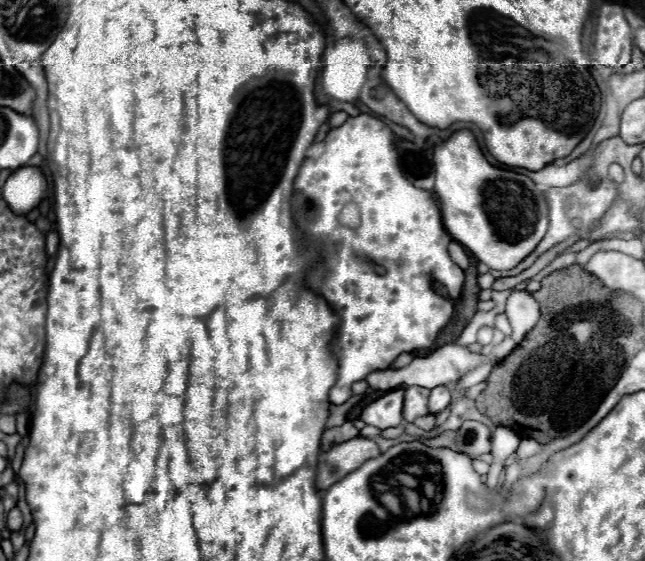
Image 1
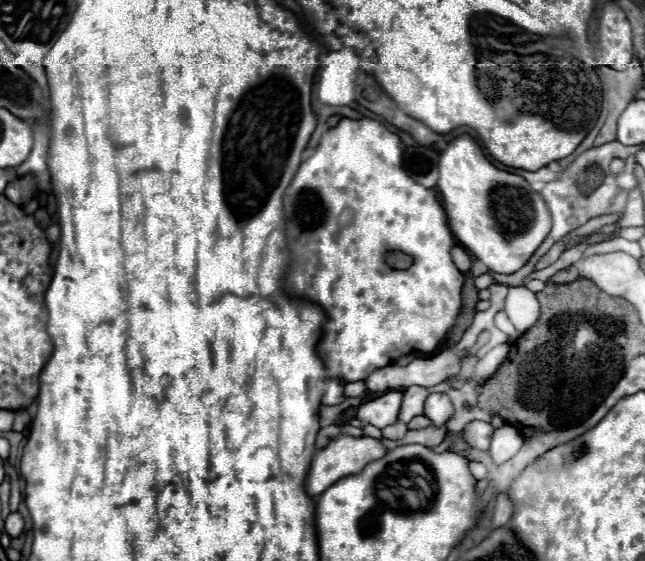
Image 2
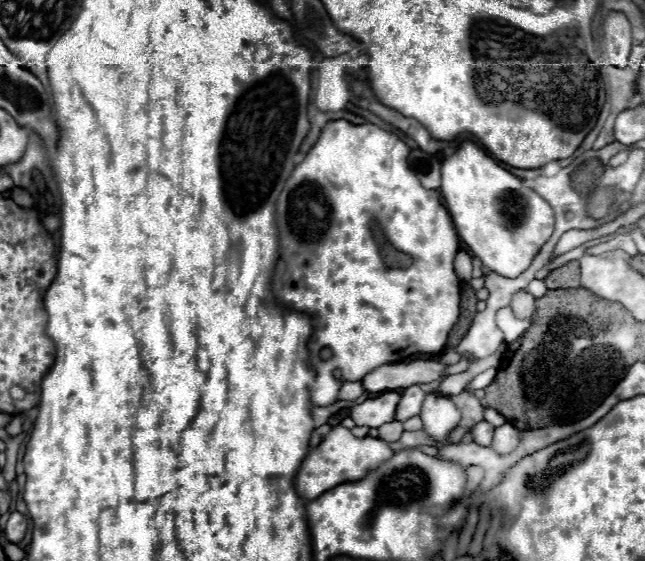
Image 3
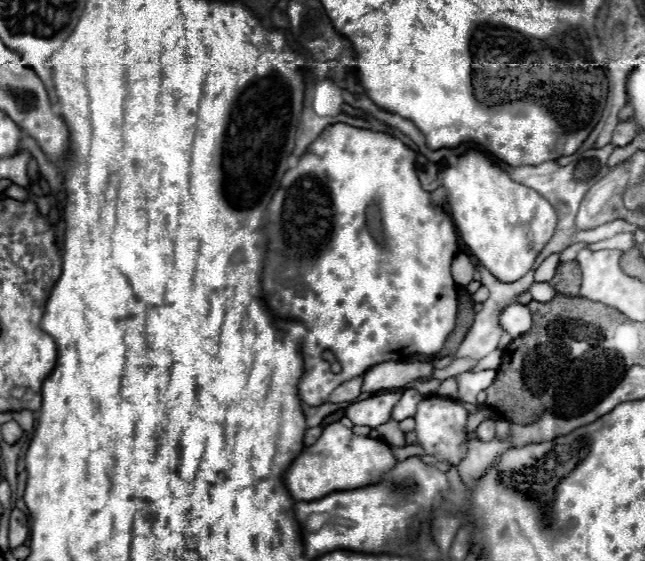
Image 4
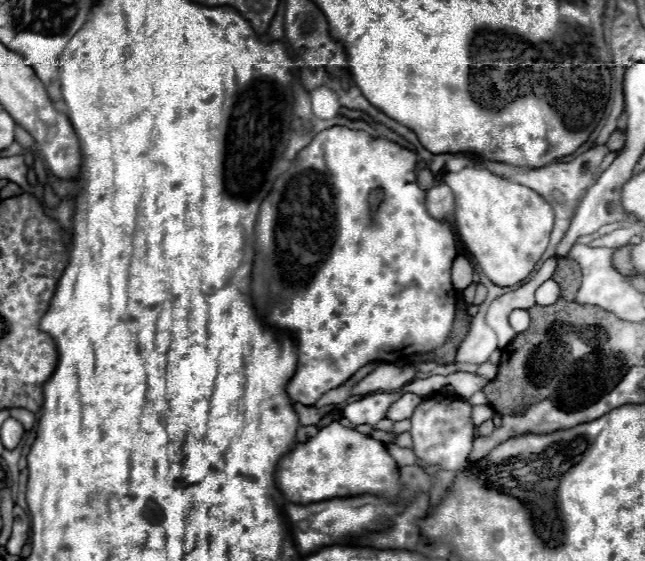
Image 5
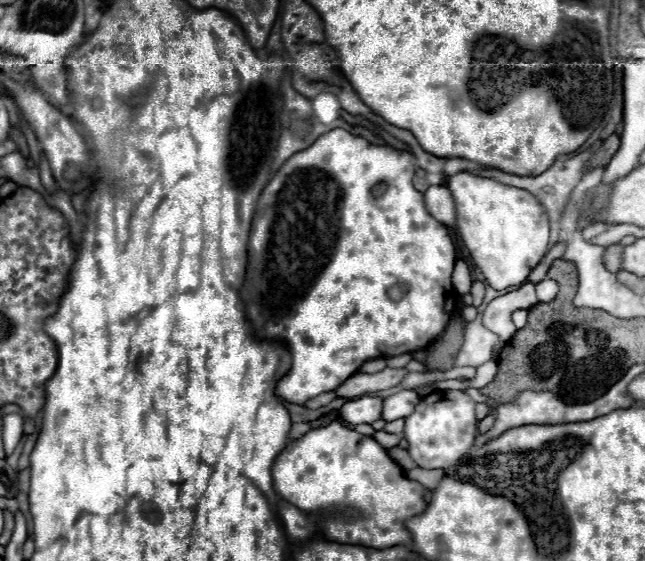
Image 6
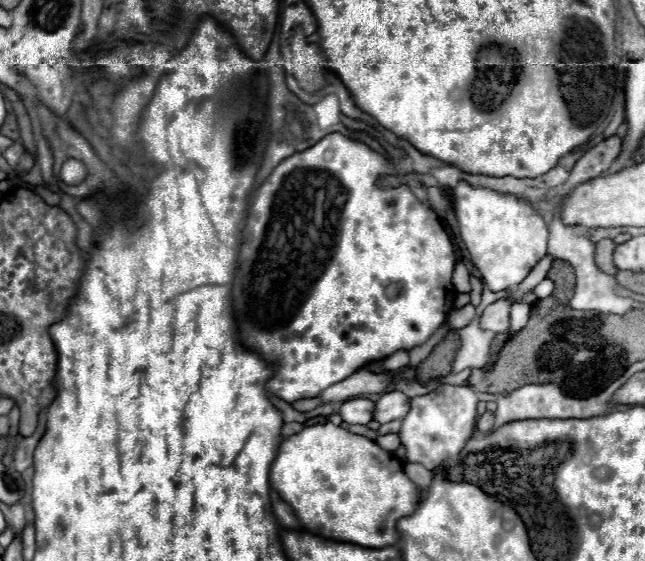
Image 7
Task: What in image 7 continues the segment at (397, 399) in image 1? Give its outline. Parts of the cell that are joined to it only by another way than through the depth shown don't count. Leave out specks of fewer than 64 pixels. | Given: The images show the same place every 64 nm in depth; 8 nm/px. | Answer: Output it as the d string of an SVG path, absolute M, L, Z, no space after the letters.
M352 398L352 400L346 400L340 406L338 414L348 424L368 424L372 420L372 410L374 410L374 402L372 400Z

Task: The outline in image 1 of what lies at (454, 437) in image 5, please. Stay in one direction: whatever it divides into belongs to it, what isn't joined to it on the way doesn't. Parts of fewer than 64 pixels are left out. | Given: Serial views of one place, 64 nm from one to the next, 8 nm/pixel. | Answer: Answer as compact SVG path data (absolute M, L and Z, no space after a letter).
M444 386L432 388L430 398L428 398L428 412L434 414L434 416L438 416L448 404L450 404L450 392Z

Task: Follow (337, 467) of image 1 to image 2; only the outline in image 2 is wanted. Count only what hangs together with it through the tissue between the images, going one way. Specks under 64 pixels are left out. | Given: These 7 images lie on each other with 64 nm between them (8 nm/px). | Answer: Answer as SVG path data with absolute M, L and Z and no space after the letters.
M340 434L340 436L332 438L322 450L318 450L312 456L308 478L304 482L308 496L312 496L312 498L320 496L326 488L330 488L332 484L336 484L340 478L346 478L346 476L352 476L352 474L360 474L366 464L370 464L374 460L380 460L386 454L388 454L388 450L376 438L368 438L368 436L354 438L354 436L348 436L348 434Z

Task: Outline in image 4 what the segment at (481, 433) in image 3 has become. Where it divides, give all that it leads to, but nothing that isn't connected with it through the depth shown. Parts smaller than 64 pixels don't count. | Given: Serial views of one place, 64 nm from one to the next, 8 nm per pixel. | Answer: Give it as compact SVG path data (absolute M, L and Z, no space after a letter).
M484 420L484 422L476 428L474 436L476 436L478 440L484 440L484 442L492 440L492 438L494 438L494 422L492 422L492 420Z

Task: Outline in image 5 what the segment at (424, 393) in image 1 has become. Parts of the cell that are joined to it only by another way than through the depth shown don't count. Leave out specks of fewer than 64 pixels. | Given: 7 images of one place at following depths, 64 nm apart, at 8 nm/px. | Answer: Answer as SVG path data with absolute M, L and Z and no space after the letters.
M406 392L406 394L402 394L396 402L390 404L390 408L388 408L388 412L386 412L386 418L392 420L392 422L398 422L398 420L404 420L404 418L410 418L420 402L422 402L420 396L412 394L412 392Z

